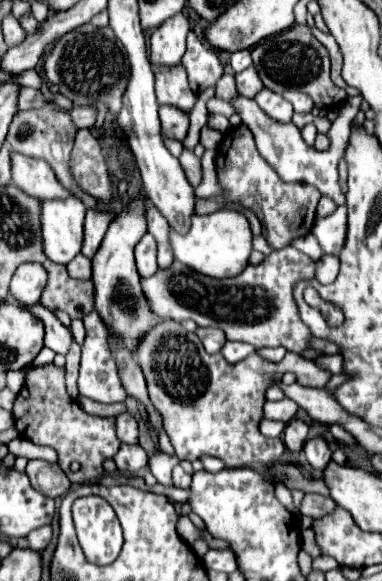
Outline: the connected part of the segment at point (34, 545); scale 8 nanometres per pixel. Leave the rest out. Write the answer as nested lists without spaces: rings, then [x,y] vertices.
[[[44,526],[44,528],[36,528],[32,534],[28,534],[28,544],[32,550],[42,550],[50,544],[52,540],[52,526]]]

